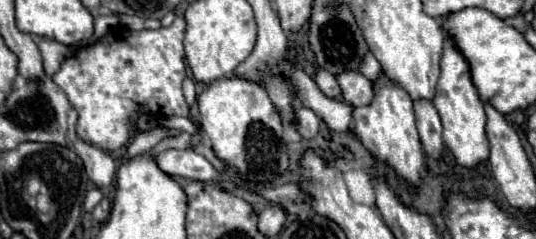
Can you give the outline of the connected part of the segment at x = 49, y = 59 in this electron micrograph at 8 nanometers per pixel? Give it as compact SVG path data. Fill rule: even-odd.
M43 39L39 43L39 49L41 49L41 55L43 55L43 69L49 77L55 75L55 71L59 71L59 67L61 67L63 59L67 59L71 55L71 47L61 45L59 41L57 41L57 47L55 47L55 43L49 41L49 39ZM49 43L51 43L51 47L49 47Z

